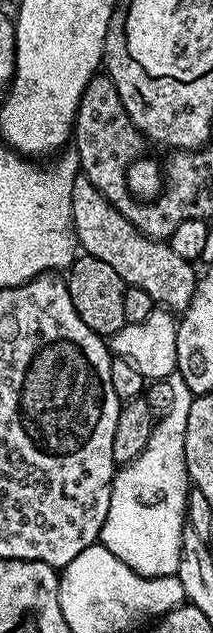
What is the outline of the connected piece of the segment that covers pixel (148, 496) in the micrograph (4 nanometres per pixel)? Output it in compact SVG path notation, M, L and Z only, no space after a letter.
M178 372L167 377L167 385L176 398L168 414L155 422L149 442L141 454L117 468L112 478L110 511L100 532L99 544L105 545L142 577L176 576L188 515L190 482L184 444L186 415L190 415L194 394Z

